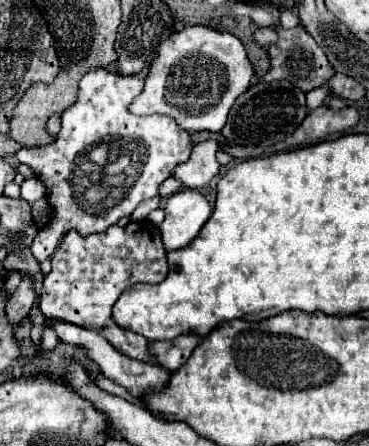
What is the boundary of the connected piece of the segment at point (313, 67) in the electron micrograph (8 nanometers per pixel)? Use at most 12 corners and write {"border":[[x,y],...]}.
{"border":[[302,24],[278,28],[266,80],[302,90],[334,76],[322,48]]}

